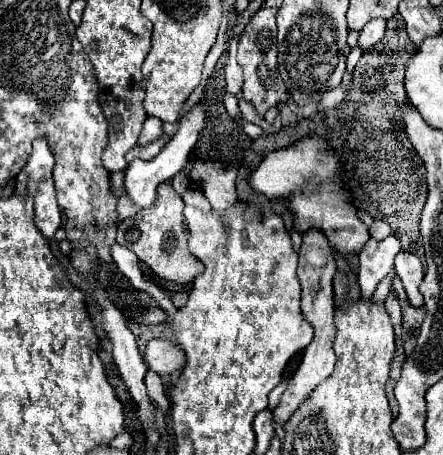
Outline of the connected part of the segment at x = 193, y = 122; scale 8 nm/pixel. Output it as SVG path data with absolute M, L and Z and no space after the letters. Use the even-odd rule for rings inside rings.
M197 103L197 107L191 107L189 113L185 113L179 121L179 131L173 135L173 139L163 147L163 151L151 159L151 161L141 161L141 159L133 159L131 165L125 171L125 193L131 199L131 203L139 209L147 209L157 195L157 185L163 181L171 181L175 177L175 173L179 173L185 163L187 157L191 153L191 149L195 147L195 143L199 141L199 133L205 125L205 109Z

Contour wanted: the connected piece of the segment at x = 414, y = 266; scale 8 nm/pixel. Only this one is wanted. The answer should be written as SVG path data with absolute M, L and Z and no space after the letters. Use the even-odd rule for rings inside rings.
M401 251L395 257L395 273L403 281L403 287L407 291L409 303L413 307L421 307L423 305L423 295L419 291L419 283L423 281L423 265L421 265L421 259L417 255L413 255L413 253Z

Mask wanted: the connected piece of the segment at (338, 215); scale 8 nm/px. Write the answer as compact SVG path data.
M307 137L299 143L269 153L257 171L249 179L251 187L267 197L291 197L289 209L295 215L295 229L307 231L311 227L321 229L331 247L339 253L357 253L369 241L369 229L361 219L357 219L355 209L345 209L347 193L339 179L339 161L329 151L329 147L319 137Z

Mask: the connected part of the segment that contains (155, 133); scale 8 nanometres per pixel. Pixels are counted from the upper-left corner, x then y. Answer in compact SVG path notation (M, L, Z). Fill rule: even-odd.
M147 117L145 125L143 125L143 131L141 131L141 135L139 135L139 145L147 145L147 143L159 139L159 137L163 135L163 127L161 127L161 125L163 125L163 123L159 123L159 119Z

